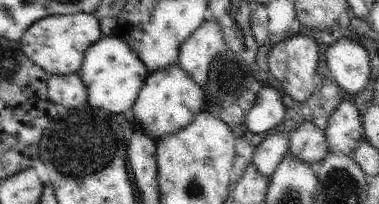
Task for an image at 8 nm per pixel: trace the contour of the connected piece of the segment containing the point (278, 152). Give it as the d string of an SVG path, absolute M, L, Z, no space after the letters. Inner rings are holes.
M282 127L276 134L268 136L257 148L251 163L256 166L260 174L272 176L278 164L289 153L289 138L284 134Z

